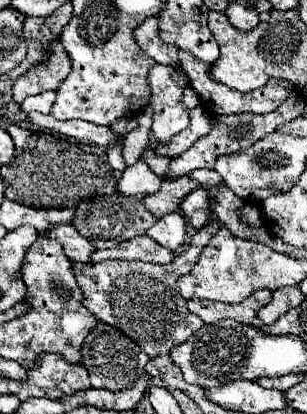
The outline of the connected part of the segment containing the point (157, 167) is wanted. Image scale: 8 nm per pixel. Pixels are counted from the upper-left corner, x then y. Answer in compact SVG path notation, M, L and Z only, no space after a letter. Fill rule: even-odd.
M145 147L143 149L143 153L141 153L141 159L145 159L145 163L151 167L151 171L153 173L157 173L159 177L165 177L165 175L169 175L169 163L171 163L171 159L173 157L165 157L165 155L157 155L155 151L153 151L153 147Z

